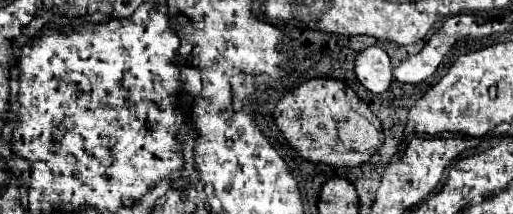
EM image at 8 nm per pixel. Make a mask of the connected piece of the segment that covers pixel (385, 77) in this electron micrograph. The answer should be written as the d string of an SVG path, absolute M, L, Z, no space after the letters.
M378 46L364 48L362 52L356 54L354 72L356 72L356 78L360 80L360 84L374 94L388 90L388 86L392 82L390 58Z

